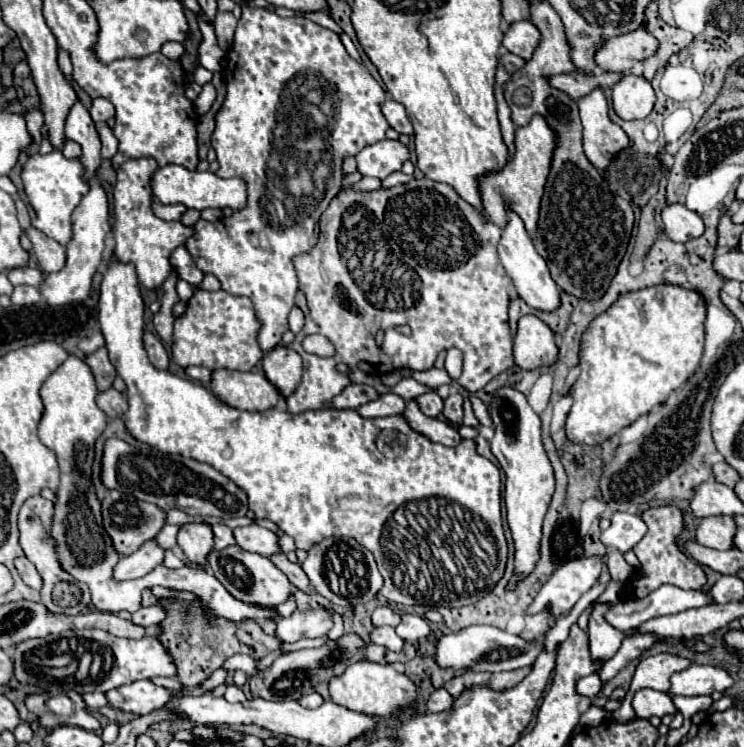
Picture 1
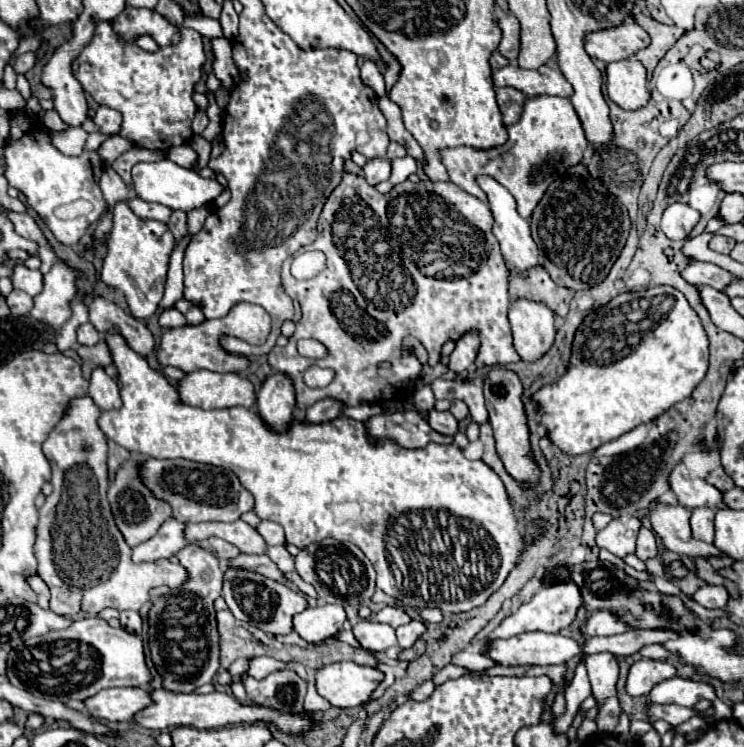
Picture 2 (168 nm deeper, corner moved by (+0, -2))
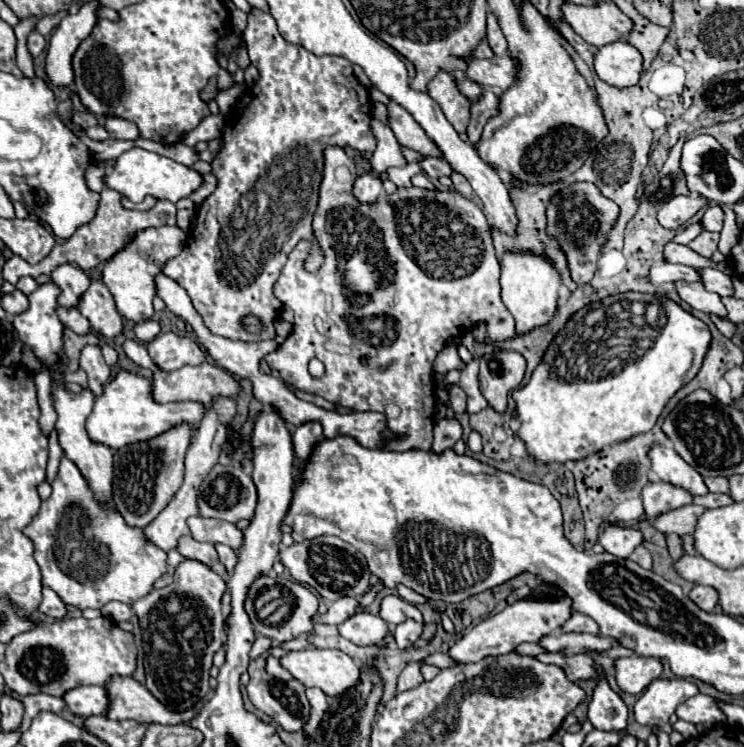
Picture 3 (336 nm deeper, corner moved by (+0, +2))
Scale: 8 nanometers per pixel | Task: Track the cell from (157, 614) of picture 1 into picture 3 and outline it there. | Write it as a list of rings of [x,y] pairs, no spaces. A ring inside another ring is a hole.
[[[109,602],[101,608],[103,616],[113,620],[113,622],[121,622],[121,620],[131,620],[133,612],[131,612],[131,606],[123,604],[123,602]]]

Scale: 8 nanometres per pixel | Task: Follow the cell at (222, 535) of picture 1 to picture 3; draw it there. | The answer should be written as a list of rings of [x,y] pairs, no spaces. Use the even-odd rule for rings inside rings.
[[[215,544],[215,548],[217,548],[217,554],[219,554],[219,560],[227,566],[229,572],[233,572],[233,568],[235,568],[235,560],[237,560],[237,552],[235,552],[233,548],[225,546],[225,544]]]

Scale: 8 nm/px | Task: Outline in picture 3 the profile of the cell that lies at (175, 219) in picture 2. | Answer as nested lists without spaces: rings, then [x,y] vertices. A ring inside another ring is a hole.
[[[105,186],[103,192],[101,192],[97,214],[91,222],[83,224],[65,244],[59,244],[57,248],[53,248],[49,252],[49,256],[45,256],[39,264],[29,264],[21,256],[11,256],[3,266],[3,278],[11,284],[17,284],[17,280],[21,276],[33,276],[33,278],[42,274],[49,276],[59,264],[79,264],[83,270],[91,270],[91,268],[107,262],[117,250],[121,250],[137,230],[149,227],[175,226],[177,224],[177,208],[175,208],[173,202],[159,200],[147,212],[133,212],[133,210],[125,210],[121,206],[121,198],[123,196],[119,196],[119,192]]]

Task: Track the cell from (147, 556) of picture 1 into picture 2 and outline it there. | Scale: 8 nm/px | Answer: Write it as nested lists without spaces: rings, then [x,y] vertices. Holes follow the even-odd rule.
[[[171,516],[161,524],[161,528],[157,530],[157,534],[153,538],[149,538],[133,548],[133,560],[147,562],[147,560],[171,558],[185,546],[187,546],[185,524]]]

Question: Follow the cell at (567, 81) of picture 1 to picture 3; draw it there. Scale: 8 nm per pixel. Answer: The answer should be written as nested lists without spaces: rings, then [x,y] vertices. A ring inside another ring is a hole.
[[[495,56],[491,60],[473,58],[467,76],[483,86],[491,86],[497,92],[505,92],[515,84],[515,76],[519,72],[519,62],[513,56]]]

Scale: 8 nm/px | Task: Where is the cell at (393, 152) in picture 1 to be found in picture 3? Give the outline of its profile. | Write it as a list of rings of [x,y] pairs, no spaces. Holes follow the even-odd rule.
[[[373,172],[361,174],[353,186],[353,194],[361,202],[375,202],[381,196],[381,190],[383,190],[383,180]]]

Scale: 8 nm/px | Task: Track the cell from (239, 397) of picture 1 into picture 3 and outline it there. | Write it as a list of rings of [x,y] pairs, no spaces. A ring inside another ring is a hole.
[[[203,362],[199,366],[183,366],[173,372],[155,372],[153,374],[153,398],[161,404],[167,402],[183,402],[183,400],[197,400],[203,404],[211,404],[215,398],[237,398],[241,394],[241,384],[225,370],[219,366],[213,366],[209,362]]]

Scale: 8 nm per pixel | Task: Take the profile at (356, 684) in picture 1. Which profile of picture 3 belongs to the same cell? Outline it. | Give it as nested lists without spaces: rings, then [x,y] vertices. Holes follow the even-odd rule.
[[[307,648],[287,652],[281,664],[293,678],[301,680],[305,686],[321,688],[331,698],[341,696],[361,680],[361,668],[341,650]]]

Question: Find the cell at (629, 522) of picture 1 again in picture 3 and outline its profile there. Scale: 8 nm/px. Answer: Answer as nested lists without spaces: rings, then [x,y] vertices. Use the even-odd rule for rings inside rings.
[[[607,522],[603,528],[603,534],[599,538],[599,544],[617,558],[627,558],[639,544],[643,542],[643,534],[637,528],[627,528],[619,524]]]

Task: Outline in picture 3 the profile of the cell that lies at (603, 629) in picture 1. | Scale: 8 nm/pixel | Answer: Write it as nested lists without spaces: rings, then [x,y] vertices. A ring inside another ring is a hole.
[[[599,664],[597,670],[597,686],[589,700],[589,720],[597,730],[625,730],[627,728],[627,704],[621,700],[617,692],[611,690],[605,672]]]

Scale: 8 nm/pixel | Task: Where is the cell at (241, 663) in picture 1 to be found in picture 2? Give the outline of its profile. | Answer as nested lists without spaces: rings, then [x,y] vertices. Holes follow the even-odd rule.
[[[259,656],[259,658],[253,658],[251,660],[251,666],[249,666],[249,672],[253,678],[261,680],[273,672],[279,672],[279,670],[285,670],[287,664],[281,662],[281,660],[275,660],[275,658],[269,658],[269,656]]]

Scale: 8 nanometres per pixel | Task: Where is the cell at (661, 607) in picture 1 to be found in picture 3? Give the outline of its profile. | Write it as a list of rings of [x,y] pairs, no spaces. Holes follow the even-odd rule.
[[[573,612],[571,618],[563,624],[563,630],[565,632],[595,632],[599,634],[599,626],[595,624],[595,620],[591,620],[589,616],[583,616],[579,612]]]

